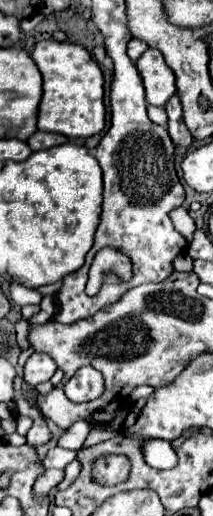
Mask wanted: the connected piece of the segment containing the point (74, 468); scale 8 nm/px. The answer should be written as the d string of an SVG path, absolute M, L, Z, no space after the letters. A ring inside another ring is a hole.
M77 459L70 462L65 467L65 477L64 480L60 482L60 485L58 485L58 489L68 489L68 487L72 485L73 481L79 475L80 471L81 471L81 466Z

